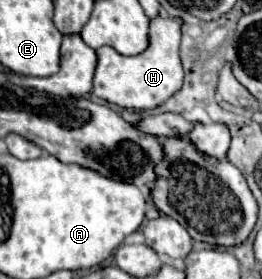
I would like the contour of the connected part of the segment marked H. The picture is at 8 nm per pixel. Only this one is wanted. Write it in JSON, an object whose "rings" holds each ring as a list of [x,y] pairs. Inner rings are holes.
{"rings":[[[153,17],[149,29],[149,47],[133,57],[119,55],[113,47],[97,49],[99,63],[93,79],[93,93],[109,103],[115,103],[125,109],[147,111],[165,103],[171,95],[181,89],[183,83],[183,67],[179,59],[179,43],[181,43],[181,17]]]}

